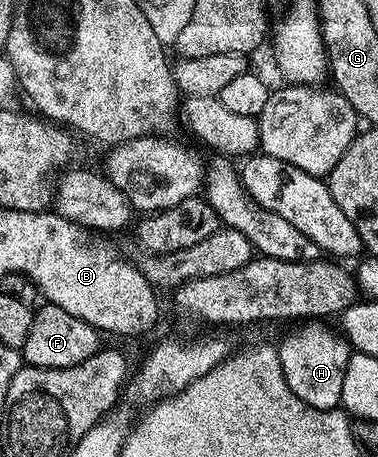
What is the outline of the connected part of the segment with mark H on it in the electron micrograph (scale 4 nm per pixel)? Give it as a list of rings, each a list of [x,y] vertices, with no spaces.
[[[303,323],[291,336],[277,345],[280,366],[288,382],[288,390],[300,398],[309,408],[324,410],[341,405],[340,390],[344,390],[344,370],[350,360],[352,349],[337,331],[325,328],[325,323]]]

